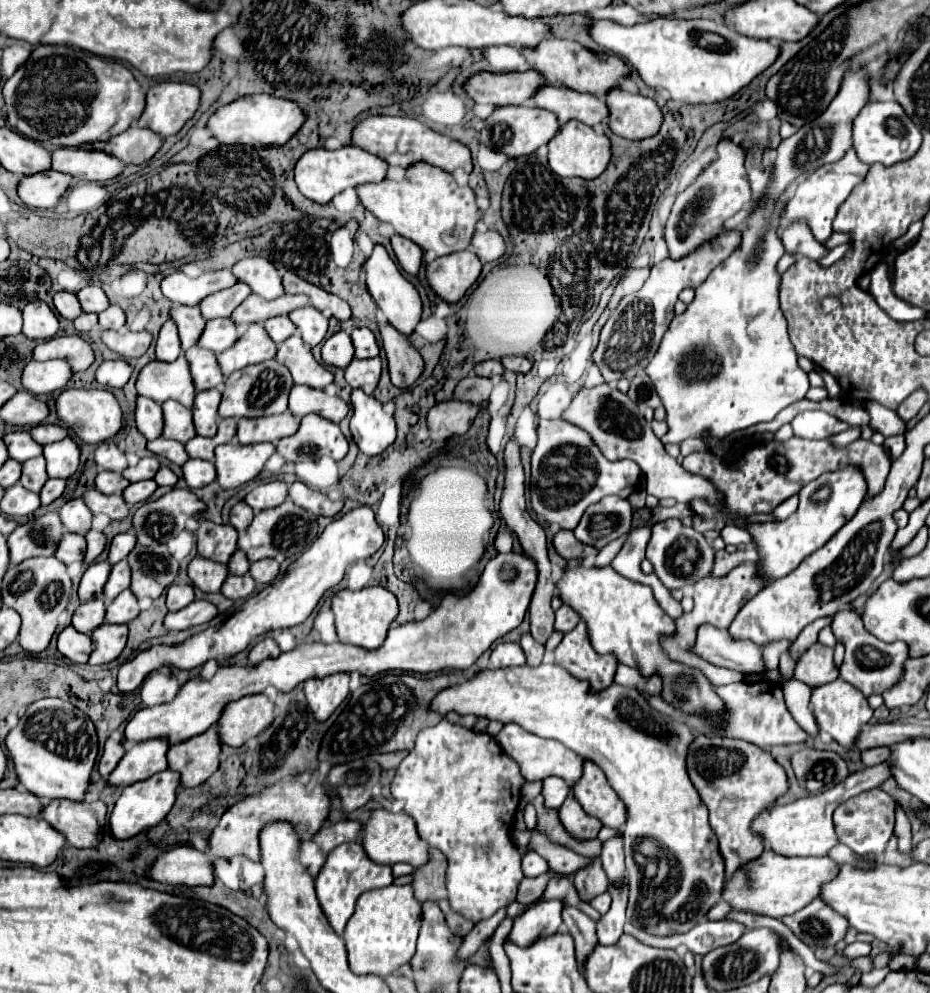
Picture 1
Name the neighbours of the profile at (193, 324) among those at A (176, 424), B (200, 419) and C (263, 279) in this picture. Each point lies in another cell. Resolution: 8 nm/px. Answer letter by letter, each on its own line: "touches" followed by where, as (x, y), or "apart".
A: apart
B: apart
C: apart

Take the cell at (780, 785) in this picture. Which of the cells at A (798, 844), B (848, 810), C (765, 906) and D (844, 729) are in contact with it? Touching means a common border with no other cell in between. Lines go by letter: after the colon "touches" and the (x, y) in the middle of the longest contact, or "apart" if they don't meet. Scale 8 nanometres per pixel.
A: touches (757, 831)
B: apart
C: touches (747, 862)
D: apart

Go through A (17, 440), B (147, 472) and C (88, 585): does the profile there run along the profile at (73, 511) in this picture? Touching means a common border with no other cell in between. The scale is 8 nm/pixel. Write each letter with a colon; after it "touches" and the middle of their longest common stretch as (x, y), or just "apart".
A: apart
B: apart
C: apart

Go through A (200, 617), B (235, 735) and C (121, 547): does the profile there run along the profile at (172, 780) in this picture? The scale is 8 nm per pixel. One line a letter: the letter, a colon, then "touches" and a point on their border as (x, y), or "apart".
A: apart
B: apart
C: apart

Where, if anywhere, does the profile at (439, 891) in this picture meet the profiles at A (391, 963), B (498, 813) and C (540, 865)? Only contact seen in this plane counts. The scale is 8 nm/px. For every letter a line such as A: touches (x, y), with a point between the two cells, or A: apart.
A: touches (414, 896)
B: touches (445, 867)
C: apart

